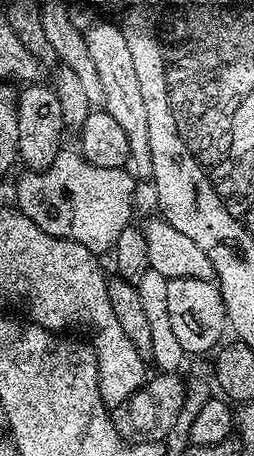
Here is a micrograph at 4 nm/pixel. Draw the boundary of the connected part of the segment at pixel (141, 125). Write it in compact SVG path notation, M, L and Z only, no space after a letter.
M97 22L84 32L86 47L90 49L90 59L98 70L98 82L102 82L103 111L110 114L110 118L118 121L122 131L126 134L126 142L130 142L130 171L137 181L152 180L152 151L150 150L150 122L146 122L146 101L142 98L142 86L138 82L138 74L134 70L134 57L130 54L130 42L126 42L126 34L119 23L103 24Z

